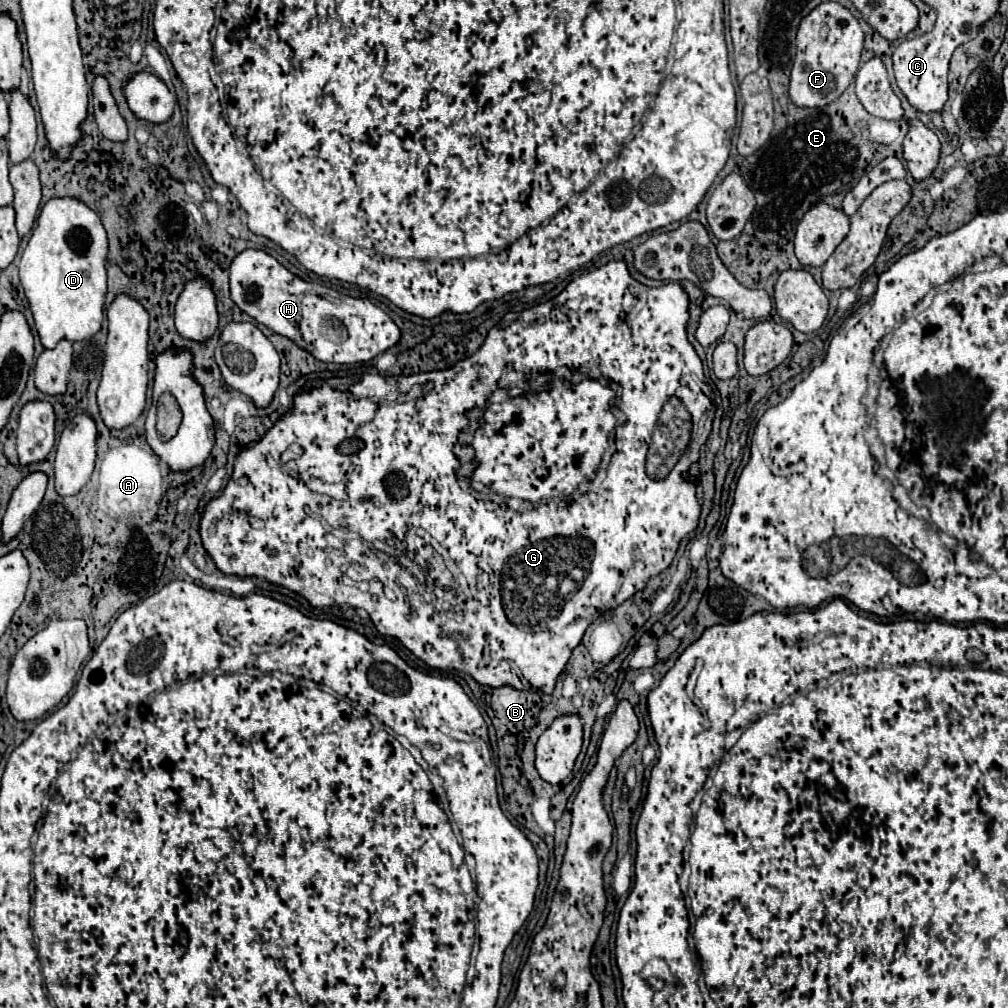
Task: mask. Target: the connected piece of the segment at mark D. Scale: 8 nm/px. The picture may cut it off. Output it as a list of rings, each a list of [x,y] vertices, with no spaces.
[[[50,199],[32,229],[32,237],[22,253],[20,283],[24,287],[30,311],[34,315],[34,327],[38,331],[44,349],[54,349],[60,341],[84,341],[96,335],[104,321],[106,301],[106,253],[108,241],[100,217],[78,199]]]

